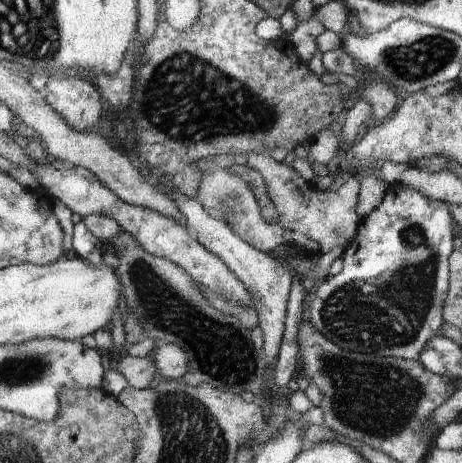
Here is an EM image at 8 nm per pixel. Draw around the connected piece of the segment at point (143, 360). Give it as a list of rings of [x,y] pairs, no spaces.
[[[127,355],[117,364],[117,370],[125,376],[128,386],[137,390],[151,388],[159,372],[149,355],[145,357]]]

